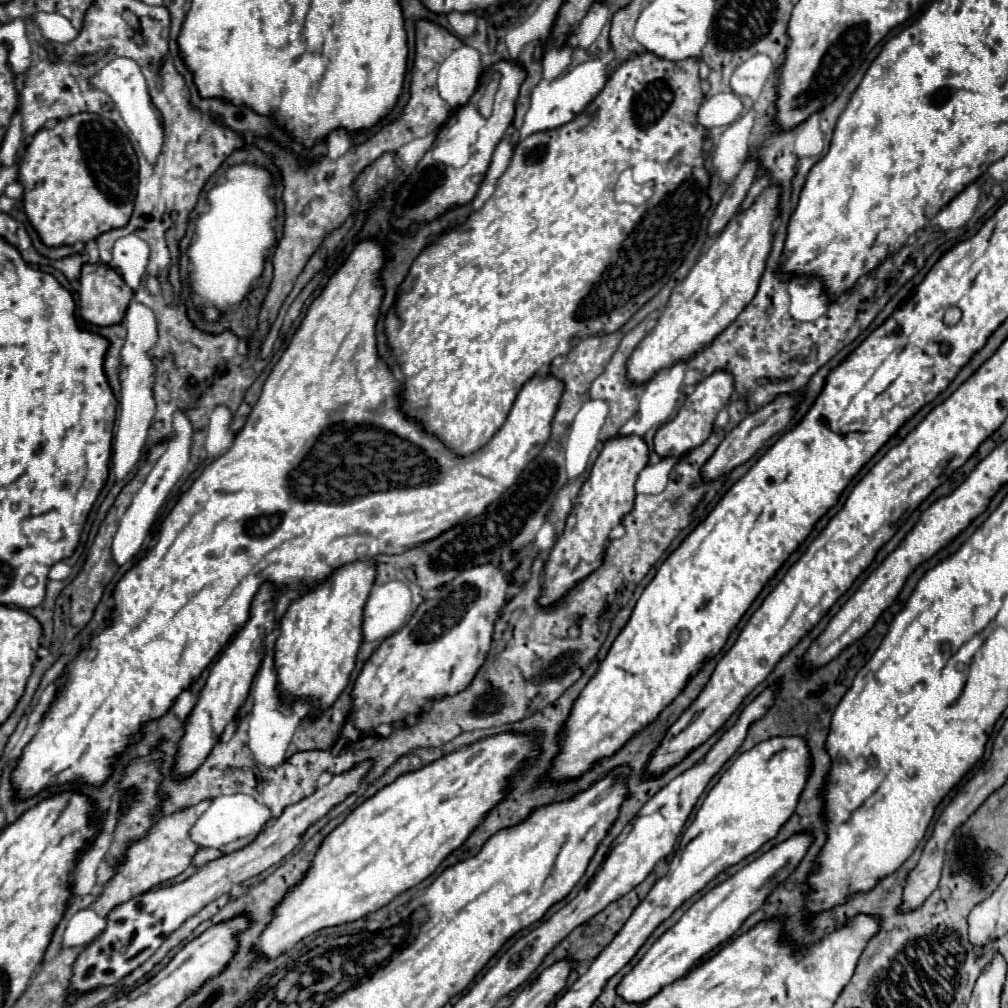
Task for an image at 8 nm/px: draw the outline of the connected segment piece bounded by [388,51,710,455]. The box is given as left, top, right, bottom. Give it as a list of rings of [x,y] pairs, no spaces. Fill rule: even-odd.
[[[650,51],[626,59],[610,75],[602,93],[572,123],[566,123],[564,127],[552,131],[538,131],[536,135],[522,139],[514,147],[512,163],[498,179],[494,195],[484,203],[482,209],[474,211],[468,217],[468,225],[464,223],[458,229],[446,233],[416,257],[406,281],[398,289],[396,311],[402,321],[402,327],[394,337],[388,339],[388,343],[402,367],[402,373],[406,375],[404,393],[402,393],[404,411],[410,417],[422,421],[426,431],[436,435],[454,453],[470,455],[482,445],[486,445],[506,421],[508,411],[522,385],[528,383],[532,377],[536,377],[542,369],[546,369],[556,355],[568,355],[576,339],[582,339],[584,335],[606,335],[618,331],[644,303],[648,303],[670,281],[670,275],[682,265],[690,247],[696,243],[702,217],[710,209],[710,197],[708,197],[710,173],[704,167],[704,149],[702,149],[706,139],[706,129],[700,127],[700,123],[694,123],[696,111],[704,101],[698,65],[700,65],[698,59],[684,59],[672,63],[668,59],[660,59],[658,55],[652,55]],[[624,169],[634,171],[636,183],[648,183],[648,181],[654,183],[652,187],[654,195],[646,203],[636,207],[630,203],[618,203],[614,199],[614,187]]]

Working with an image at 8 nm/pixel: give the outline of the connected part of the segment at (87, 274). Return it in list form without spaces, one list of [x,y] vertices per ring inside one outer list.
[[[98,261],[98,263],[86,263],[82,267],[80,275],[80,315],[84,321],[106,327],[116,325],[124,319],[124,311],[132,299],[132,289],[124,283],[122,275],[116,273],[110,265]]]

